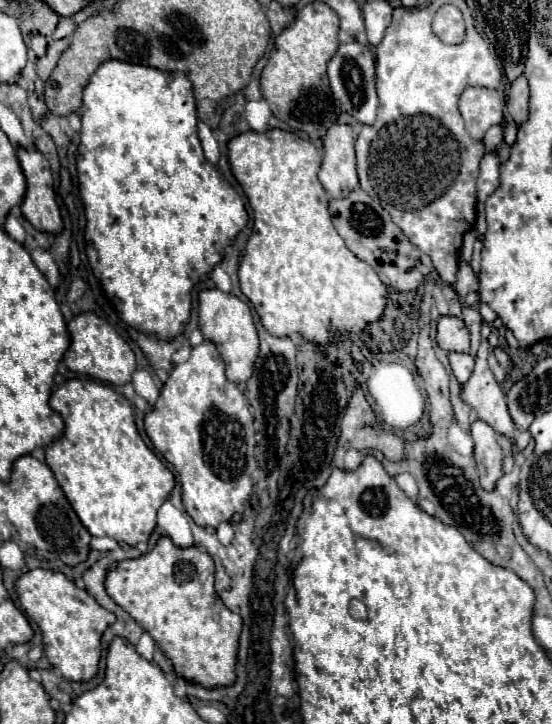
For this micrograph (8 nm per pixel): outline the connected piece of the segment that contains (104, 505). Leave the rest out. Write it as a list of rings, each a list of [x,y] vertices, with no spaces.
[[[79,378],[57,386],[49,398],[49,406],[61,414],[65,430],[45,448],[45,462],[53,470],[81,524],[89,530],[91,536],[109,536],[129,546],[147,542],[151,530],[155,528],[155,514],[159,504],[163,504],[163,500],[173,490],[175,478],[171,470],[141,440],[135,428],[133,408],[111,386],[101,386],[99,382]]]

